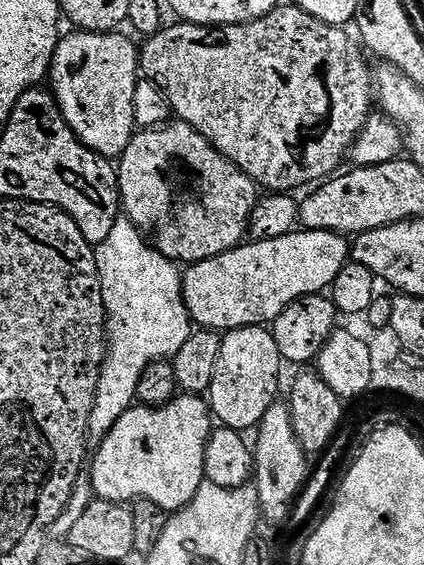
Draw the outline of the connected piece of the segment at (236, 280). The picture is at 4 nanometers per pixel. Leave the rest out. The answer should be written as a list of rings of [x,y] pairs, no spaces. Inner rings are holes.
[[[328,229],[293,231],[286,237],[248,244],[183,270],[181,295],[193,326],[227,331],[263,322],[264,313],[275,304],[283,307],[299,297],[331,290],[338,271],[350,260],[349,242]]]

